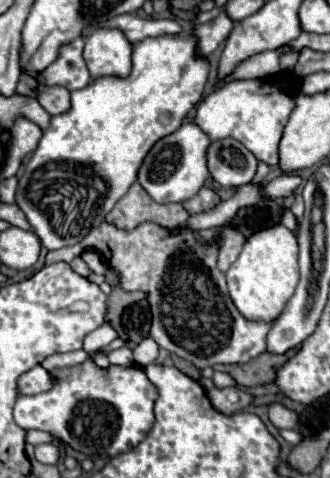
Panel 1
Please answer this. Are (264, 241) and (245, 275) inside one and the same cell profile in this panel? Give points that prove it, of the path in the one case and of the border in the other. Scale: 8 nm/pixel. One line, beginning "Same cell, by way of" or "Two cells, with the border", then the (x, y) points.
Same cell, by way of (260, 258)

